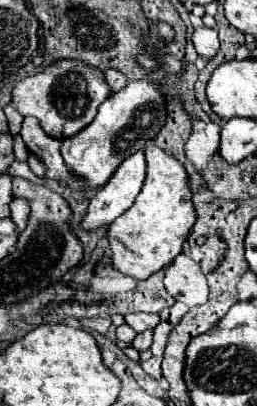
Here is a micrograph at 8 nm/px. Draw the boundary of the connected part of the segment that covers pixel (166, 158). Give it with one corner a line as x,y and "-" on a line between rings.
155,144
145,148
145,160
147,178
143,190
139,192
135,204
107,228
113,268
135,280
145,280
173,262
197,218
183,164

